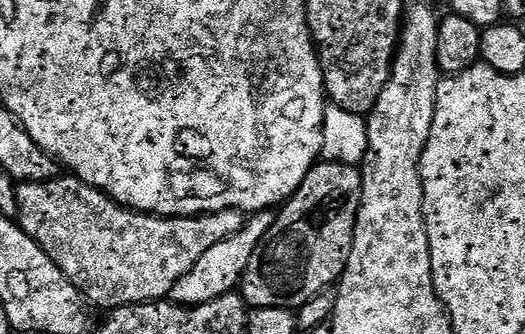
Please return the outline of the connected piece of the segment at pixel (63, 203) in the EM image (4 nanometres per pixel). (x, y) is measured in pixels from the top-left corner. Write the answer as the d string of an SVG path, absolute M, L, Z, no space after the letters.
M61 176L49 182L19 183L16 186L16 214L20 229L36 241L42 252L46 252L46 256L58 264L61 272L96 308L137 306L143 302L167 299L174 284L178 284L178 280L182 280L182 276L186 276L186 272L198 264L203 254L210 252L214 244L222 244L222 240L243 230L246 225L245 211L237 209L198 214L191 218L162 218L158 214L130 210L75 176Z

